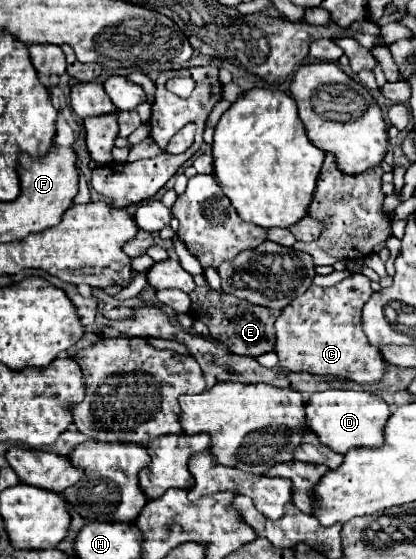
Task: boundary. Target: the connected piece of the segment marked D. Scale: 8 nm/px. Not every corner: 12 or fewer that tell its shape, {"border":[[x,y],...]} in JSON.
{"border":[[370,391],[310,393],[306,419],[336,453],[382,447],[390,405]]}

